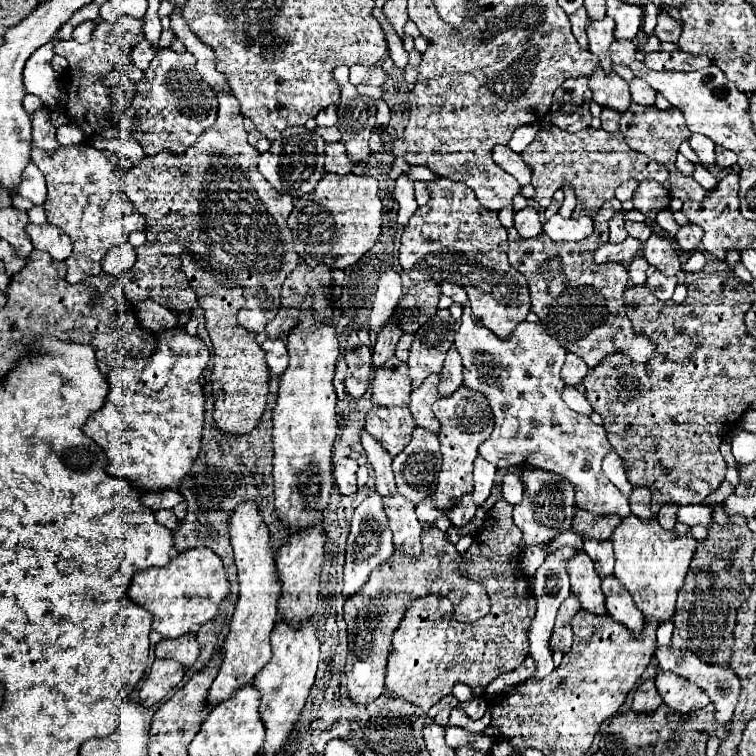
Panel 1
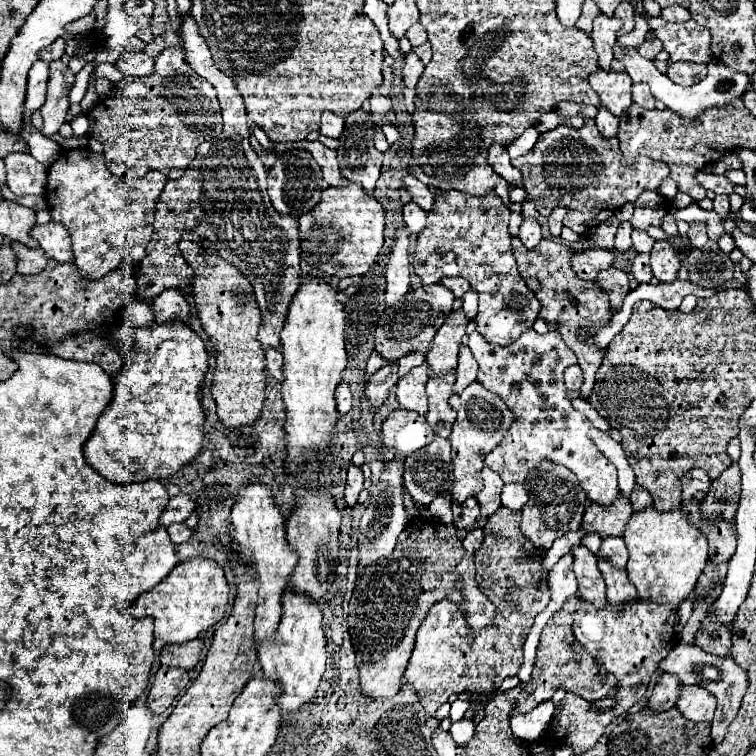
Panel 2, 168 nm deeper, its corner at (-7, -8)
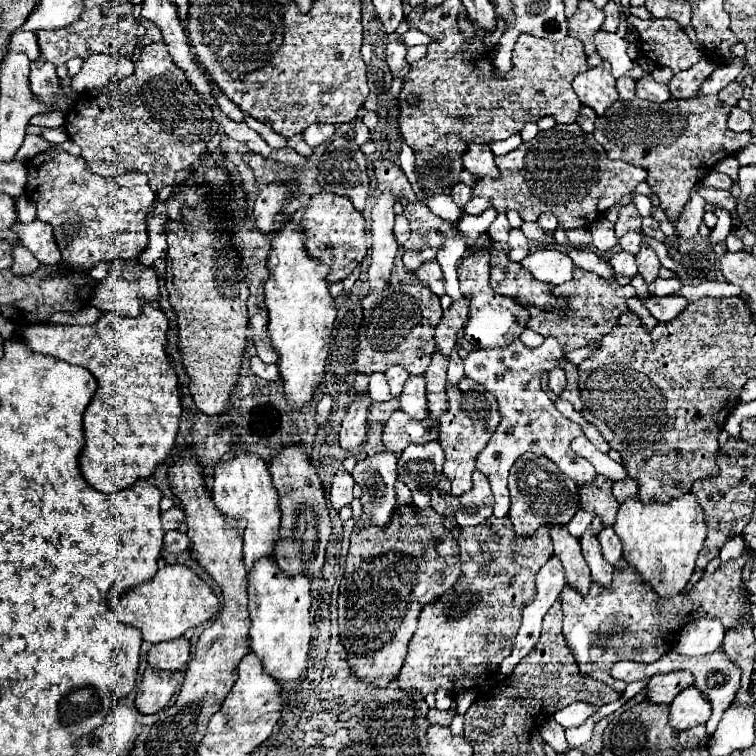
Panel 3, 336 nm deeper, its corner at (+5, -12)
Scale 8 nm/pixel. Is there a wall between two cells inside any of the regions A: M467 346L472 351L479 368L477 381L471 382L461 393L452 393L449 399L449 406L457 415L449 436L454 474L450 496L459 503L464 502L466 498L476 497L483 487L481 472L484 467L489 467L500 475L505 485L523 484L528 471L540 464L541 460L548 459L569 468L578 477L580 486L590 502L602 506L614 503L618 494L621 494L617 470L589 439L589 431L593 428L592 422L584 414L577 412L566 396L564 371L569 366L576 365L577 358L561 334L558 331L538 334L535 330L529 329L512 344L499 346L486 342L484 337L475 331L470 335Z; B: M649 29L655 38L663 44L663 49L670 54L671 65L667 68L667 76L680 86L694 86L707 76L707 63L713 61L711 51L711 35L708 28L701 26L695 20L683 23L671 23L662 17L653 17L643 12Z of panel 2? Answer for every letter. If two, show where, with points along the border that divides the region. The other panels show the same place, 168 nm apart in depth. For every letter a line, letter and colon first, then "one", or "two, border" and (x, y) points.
A: two, border (476, 381), (493, 391), (515, 415), (501, 440), (485, 456), (485, 466)
B: two, border (672, 63), (685, 60), (706, 65)

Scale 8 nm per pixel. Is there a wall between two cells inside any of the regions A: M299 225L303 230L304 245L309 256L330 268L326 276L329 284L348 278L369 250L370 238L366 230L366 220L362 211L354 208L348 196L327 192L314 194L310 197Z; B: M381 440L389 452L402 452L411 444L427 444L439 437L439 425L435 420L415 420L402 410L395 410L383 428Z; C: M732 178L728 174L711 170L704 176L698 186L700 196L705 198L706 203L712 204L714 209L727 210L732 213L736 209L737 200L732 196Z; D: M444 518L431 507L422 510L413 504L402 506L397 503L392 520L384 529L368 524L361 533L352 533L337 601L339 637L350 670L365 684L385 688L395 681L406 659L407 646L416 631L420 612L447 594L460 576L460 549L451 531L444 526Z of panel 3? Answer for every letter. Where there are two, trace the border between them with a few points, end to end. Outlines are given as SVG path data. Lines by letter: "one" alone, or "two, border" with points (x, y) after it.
A: one
B: one
C: two, border (700, 184), (727, 189), (730, 192)
D: one

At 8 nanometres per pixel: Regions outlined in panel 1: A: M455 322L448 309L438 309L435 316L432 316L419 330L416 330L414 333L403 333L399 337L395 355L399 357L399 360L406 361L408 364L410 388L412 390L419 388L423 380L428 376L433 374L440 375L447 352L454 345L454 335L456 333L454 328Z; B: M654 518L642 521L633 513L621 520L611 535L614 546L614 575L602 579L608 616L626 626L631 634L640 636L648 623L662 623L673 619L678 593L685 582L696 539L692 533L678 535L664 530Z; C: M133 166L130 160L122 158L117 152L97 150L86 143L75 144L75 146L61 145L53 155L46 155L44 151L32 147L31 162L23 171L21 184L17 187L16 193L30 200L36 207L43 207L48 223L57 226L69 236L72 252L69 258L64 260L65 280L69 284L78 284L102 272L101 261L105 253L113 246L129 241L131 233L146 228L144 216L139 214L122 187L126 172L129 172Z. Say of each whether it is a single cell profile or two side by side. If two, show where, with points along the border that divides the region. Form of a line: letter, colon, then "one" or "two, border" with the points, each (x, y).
A: two, border (414, 333), (410, 347), (407, 360)
B: two, border (614, 575), (628, 592), (632, 602), (646, 620)
C: two, border (31, 161), (44, 176), (46, 197), (43, 206)

